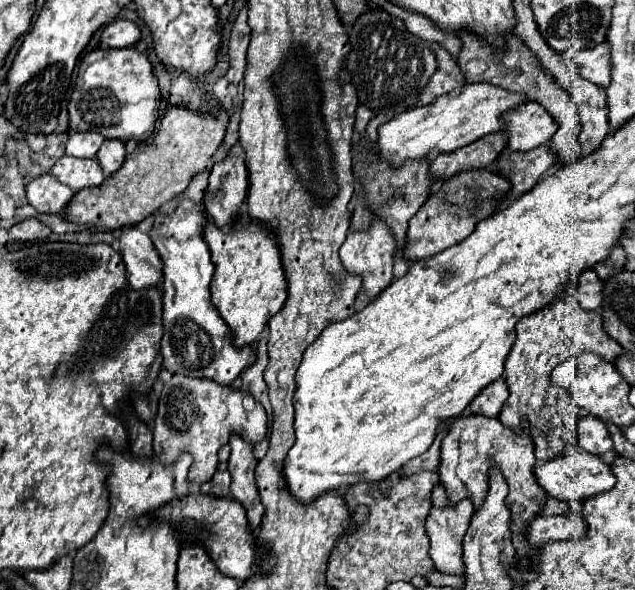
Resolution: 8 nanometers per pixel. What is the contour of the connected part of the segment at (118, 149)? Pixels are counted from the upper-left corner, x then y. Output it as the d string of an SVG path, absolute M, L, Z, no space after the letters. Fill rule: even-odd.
M105 139L101 149L97 151L97 161L99 161L105 177L113 175L125 161L125 145L117 139Z

